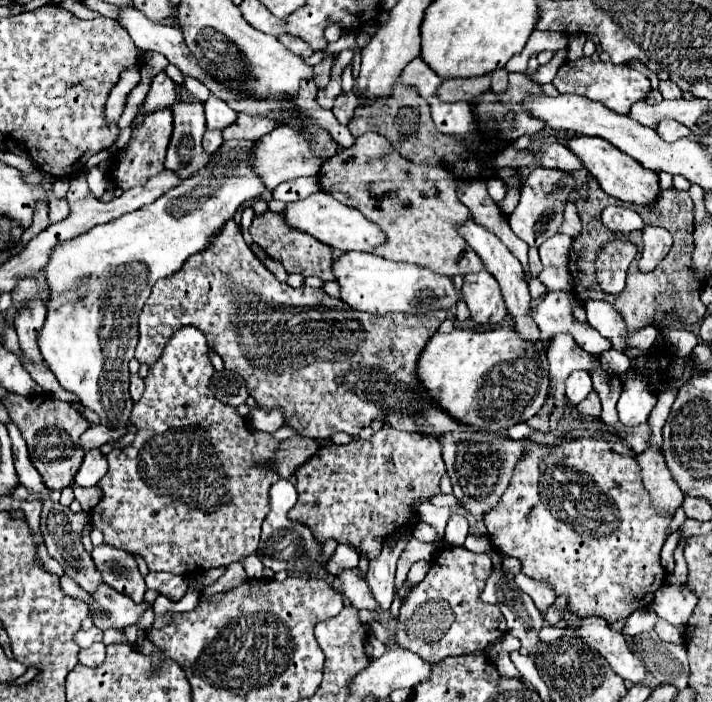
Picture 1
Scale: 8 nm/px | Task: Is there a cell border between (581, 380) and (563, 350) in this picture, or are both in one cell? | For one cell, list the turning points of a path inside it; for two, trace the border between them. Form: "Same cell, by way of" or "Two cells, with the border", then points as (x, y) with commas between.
Two cells, with the border (567, 403), (564, 392), (564, 382), (567, 380), (567, 377), (573, 371), (583, 370), (590, 372)

